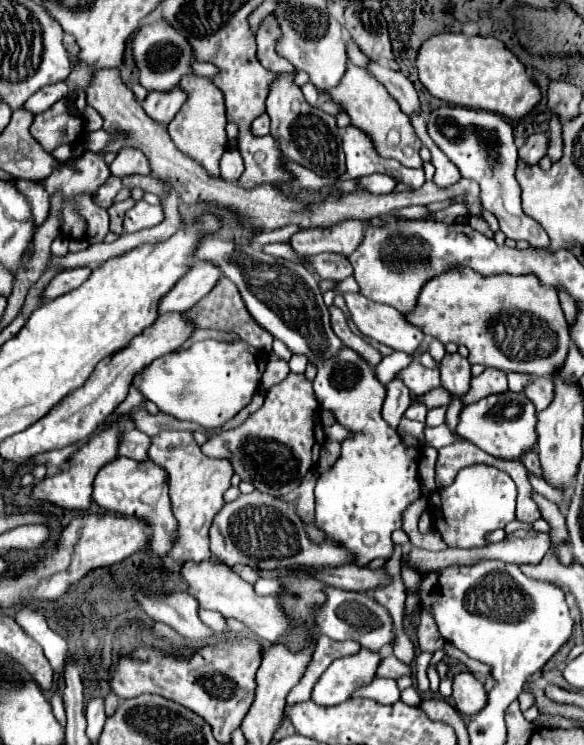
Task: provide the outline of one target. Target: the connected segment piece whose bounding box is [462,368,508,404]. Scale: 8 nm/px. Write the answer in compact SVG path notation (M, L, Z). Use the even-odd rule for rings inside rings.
M486 368L480 376L472 378L470 390L462 396L462 404L472 404L472 402L478 402L484 396L506 392L506 390L508 390L506 372L502 372L498 368Z

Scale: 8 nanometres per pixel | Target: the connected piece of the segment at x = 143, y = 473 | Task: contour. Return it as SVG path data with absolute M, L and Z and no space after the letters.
M120 456L118 460L106 464L94 480L92 498L106 512L134 516L134 518L144 520L152 532L150 551L154 556L162 558L170 550L168 544L176 532L176 528L174 528L176 520L172 516L172 510L170 510L170 498L168 498L168 488L166 488L166 472L162 468L158 468L152 460L136 462L136 460Z

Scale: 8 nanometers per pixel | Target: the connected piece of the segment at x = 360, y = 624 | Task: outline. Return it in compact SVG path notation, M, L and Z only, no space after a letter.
M324 588L326 600L314 612L314 622L320 628L320 634L330 636L332 640L358 640L364 648L382 648L392 646L394 628L392 618L384 606L380 606L370 594L364 592L346 592L340 588Z

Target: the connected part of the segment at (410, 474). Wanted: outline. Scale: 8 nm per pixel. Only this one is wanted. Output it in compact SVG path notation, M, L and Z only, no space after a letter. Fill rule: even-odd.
M342 348L342 352L340 352L338 356L334 356L332 360L324 362L324 364L318 368L318 374L316 374L316 380L314 380L314 394L316 394L316 400L320 402L320 408L330 410L330 412L336 416L336 420L338 420L338 422L340 422L346 430L350 430L350 432L352 432L352 436L350 436L350 438L346 438L346 440L340 444L340 458L332 464L332 468L330 468L330 470L326 470L324 474L320 474L320 476L318 476L318 480L316 480L316 488L314 488L314 496L316 496L314 528L322 530L322 532L324 532L324 536L326 536L326 538L330 538L332 542L336 542L338 546L346 548L346 550L348 550L348 554L352 556L352 564L356 564L356 566L368 566L374 558L390 558L392 548L394 548L394 542L392 542L390 534L402 526L402 512L404 512L404 510L406 510L406 508L408 508L408 506L410 506L416 498L420 498L420 482L418 482L418 462L420 462L420 452L418 452L416 448L406 448L406 446L402 444L402 440L400 440L398 432L396 430L392 430L392 428L390 428L390 426L382 420L380 410L382 410L382 402L384 402L386 390L384 390L384 386L378 382L376 374L374 374L374 368L372 368L366 360L362 360L362 358L360 358L354 350L350 350L350 348Z

